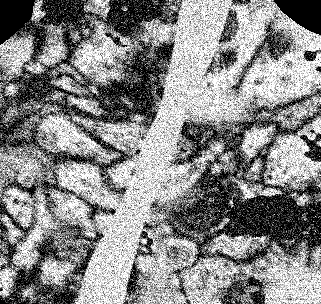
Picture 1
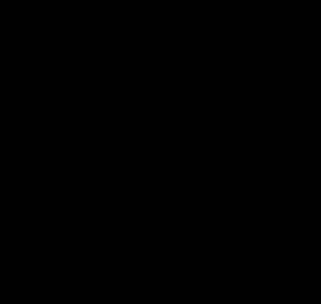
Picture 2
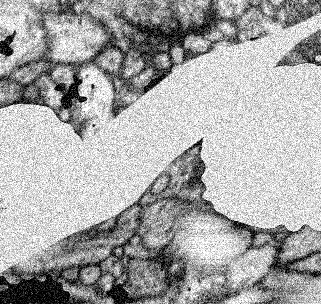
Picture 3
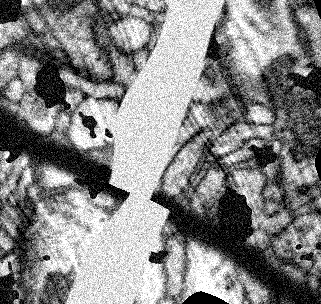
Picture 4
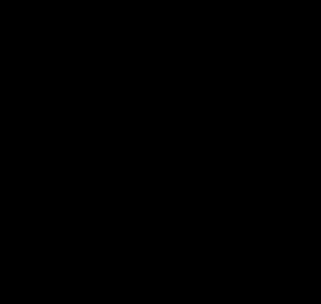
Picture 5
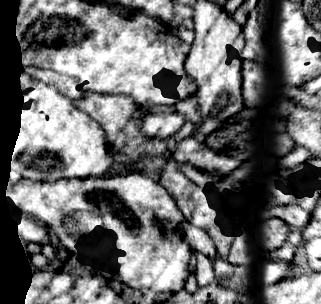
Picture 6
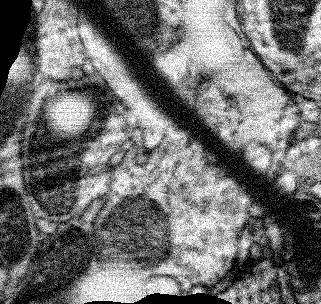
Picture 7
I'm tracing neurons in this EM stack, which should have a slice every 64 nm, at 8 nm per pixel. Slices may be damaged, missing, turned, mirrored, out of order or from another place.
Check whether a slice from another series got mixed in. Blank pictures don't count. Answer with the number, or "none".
7

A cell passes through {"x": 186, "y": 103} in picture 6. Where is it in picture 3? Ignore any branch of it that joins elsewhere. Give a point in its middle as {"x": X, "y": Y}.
{"x": 26, "y": 75}

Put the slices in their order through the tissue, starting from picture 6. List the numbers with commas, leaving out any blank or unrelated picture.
6, 1, 4, 3

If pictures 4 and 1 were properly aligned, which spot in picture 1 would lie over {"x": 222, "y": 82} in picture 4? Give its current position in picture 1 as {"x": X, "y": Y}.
{"x": 11, "y": 133}

